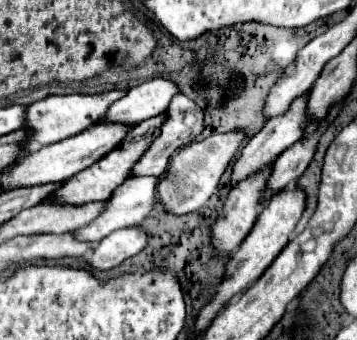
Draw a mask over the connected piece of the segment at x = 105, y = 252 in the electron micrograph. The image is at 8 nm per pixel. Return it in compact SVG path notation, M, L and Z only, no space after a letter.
M139 227L117 229L111 235L103 237L99 245L85 257L89 269L109 271L123 263L125 259L139 253L147 243L147 235Z

